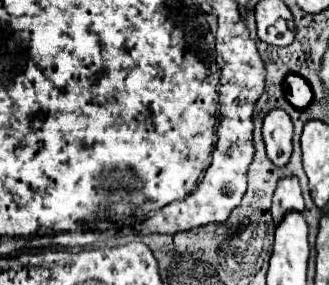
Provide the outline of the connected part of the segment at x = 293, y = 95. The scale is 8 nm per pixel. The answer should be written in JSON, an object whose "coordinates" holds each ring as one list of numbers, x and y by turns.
{"coordinates":[[289,75,283,83,283,91,287,95,287,101,299,111,307,109,309,103,313,101,313,91,309,83,305,79,299,79,299,75]]}

